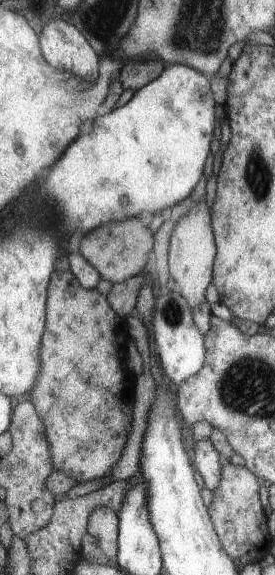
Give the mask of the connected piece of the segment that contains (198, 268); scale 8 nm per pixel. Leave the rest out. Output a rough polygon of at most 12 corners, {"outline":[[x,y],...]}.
{"outline":[[203,198],[175,221],[169,275],[192,310],[205,301],[215,242]]}

